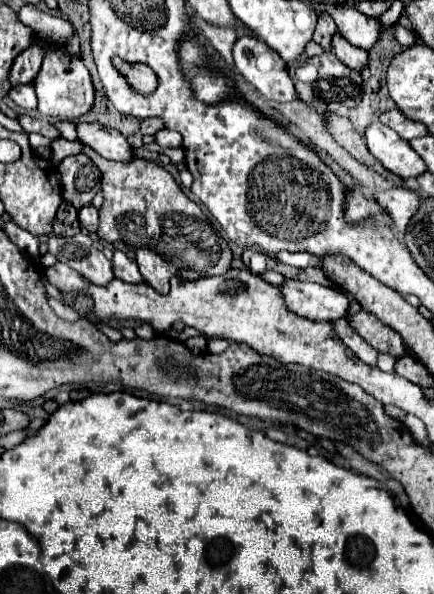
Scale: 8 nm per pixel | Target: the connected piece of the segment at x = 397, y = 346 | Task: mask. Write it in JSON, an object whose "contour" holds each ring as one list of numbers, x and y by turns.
{"contour":[[362,309,356,315,350,315,350,325,374,349,378,349,382,353,390,353,394,357,406,355,406,345,404,345,402,337,392,327,378,321,378,317,374,317,372,313]]}

